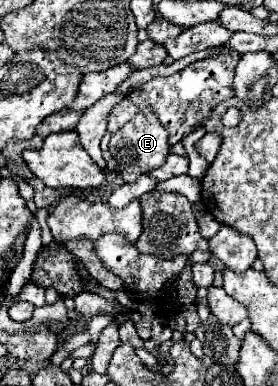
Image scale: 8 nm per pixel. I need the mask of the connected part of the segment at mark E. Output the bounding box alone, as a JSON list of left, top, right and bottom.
[110,108,170,182]

